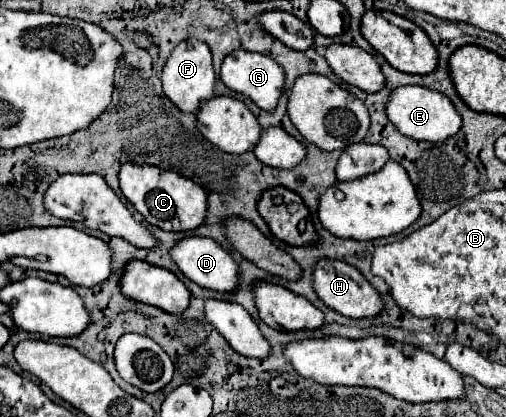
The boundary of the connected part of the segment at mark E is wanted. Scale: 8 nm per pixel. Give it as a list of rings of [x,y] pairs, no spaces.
[[[399,86],[399,88],[395,88],[387,98],[385,114],[387,114],[389,122],[401,134],[405,134],[407,138],[413,138],[413,140],[439,142],[439,140],[445,140],[445,138],[457,134],[461,128],[461,116],[455,110],[455,106],[451,104],[451,100],[447,96],[443,96],[441,92],[429,90],[425,86]]]

